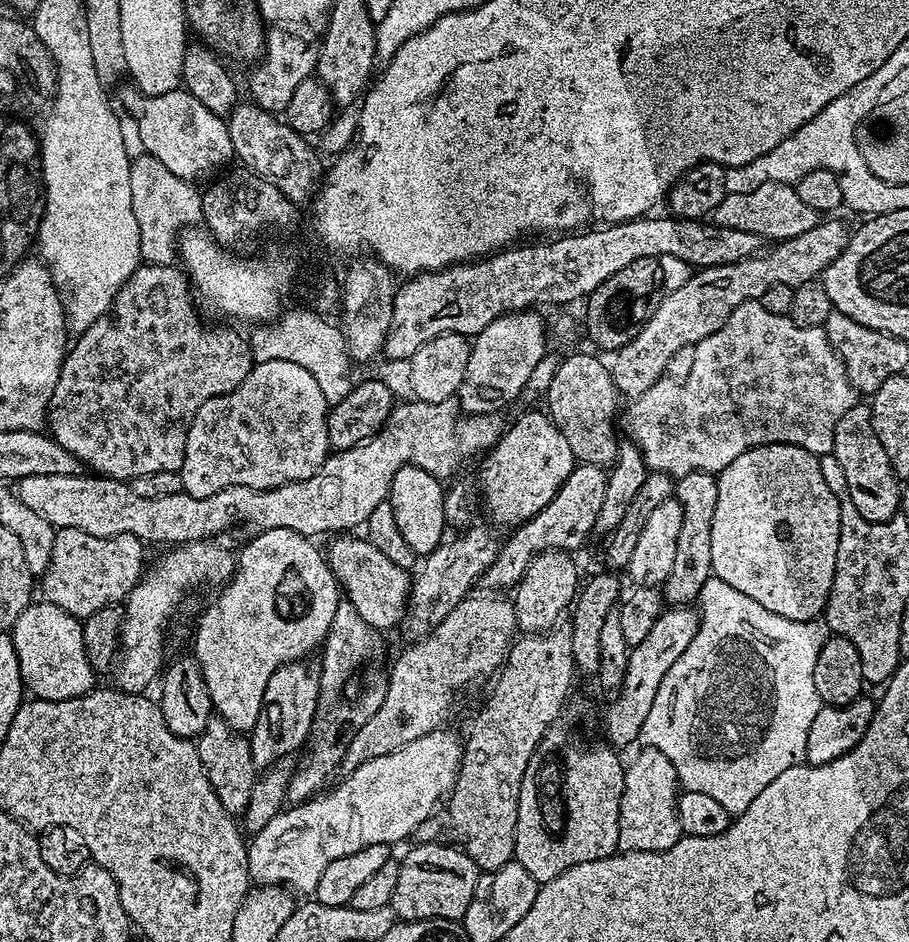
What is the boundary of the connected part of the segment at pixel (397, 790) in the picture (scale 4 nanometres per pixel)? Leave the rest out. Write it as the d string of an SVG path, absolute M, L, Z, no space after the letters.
M444 731L414 738L410 746L402 746L394 754L370 758L347 773L336 789L274 814L248 844L249 877L257 885L278 884L296 894L312 894L326 866L337 858L365 846L396 846L399 840L409 839L451 792L460 773L461 737Z

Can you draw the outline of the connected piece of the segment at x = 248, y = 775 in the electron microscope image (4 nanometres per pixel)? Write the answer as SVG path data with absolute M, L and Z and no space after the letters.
M214 714L206 722L206 730L202 730L195 746L198 758L202 758L206 778L210 778L214 794L218 794L218 802L222 802L222 806L234 818L239 817L250 806L250 794L254 794L254 786L258 779L251 739L245 733L234 730L230 722Z

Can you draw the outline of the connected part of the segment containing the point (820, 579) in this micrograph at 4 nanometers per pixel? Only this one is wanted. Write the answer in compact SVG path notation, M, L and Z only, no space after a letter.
M759 444L756 448L746 450L746 454L738 454L730 466L726 466L716 476L718 482L718 502L714 509L714 522L710 525L710 562L715 579L726 582L726 586L734 586L734 590L742 590L746 598L754 598L758 606L766 606L770 614L782 614L782 618L791 620L814 620L823 613L828 605L830 590L834 582L834 570L838 562L838 538L840 537L840 507L838 498L834 498L834 490L826 486L826 478L822 478L820 457L813 452L802 450L802 446L793 444Z

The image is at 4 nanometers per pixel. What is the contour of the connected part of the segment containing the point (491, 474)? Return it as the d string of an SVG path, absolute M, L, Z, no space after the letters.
M528 412L518 417L509 428L507 425L500 439L479 461L480 496L484 499L484 512L497 529L518 528L534 518L534 514L543 510L550 498L558 494L562 482L566 482L578 463L551 416L540 412Z

